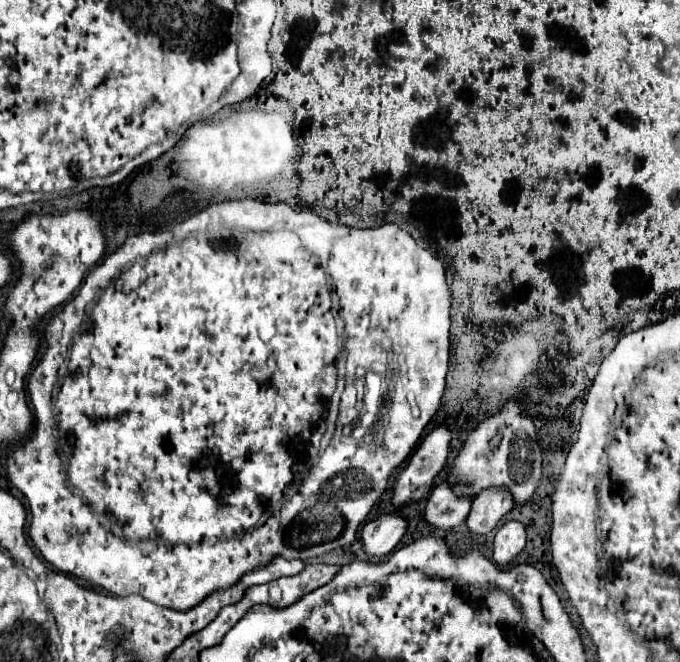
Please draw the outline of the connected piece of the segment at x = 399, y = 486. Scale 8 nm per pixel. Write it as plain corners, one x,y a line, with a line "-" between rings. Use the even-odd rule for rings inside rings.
438,425
424,437
422,447
418,445
408,465
396,477
394,495
392,495
392,503
396,507
428,497
434,479
448,463
450,439
452,433
448,425

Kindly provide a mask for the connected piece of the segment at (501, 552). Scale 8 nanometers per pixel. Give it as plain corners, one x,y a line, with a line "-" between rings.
506,521
494,537
494,561
498,565
508,565
526,545
524,525
518,521

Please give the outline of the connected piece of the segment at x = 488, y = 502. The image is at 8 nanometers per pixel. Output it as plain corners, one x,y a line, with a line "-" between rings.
488,487
474,499
466,523
474,533
490,533
512,507
514,499
510,491
504,487

